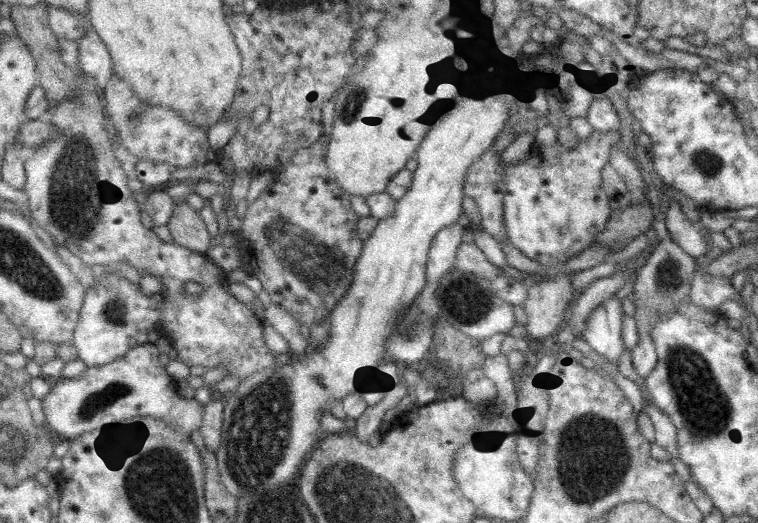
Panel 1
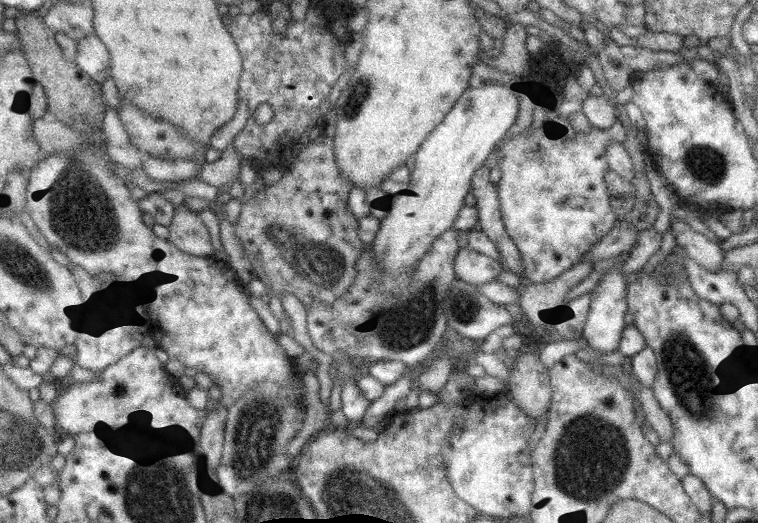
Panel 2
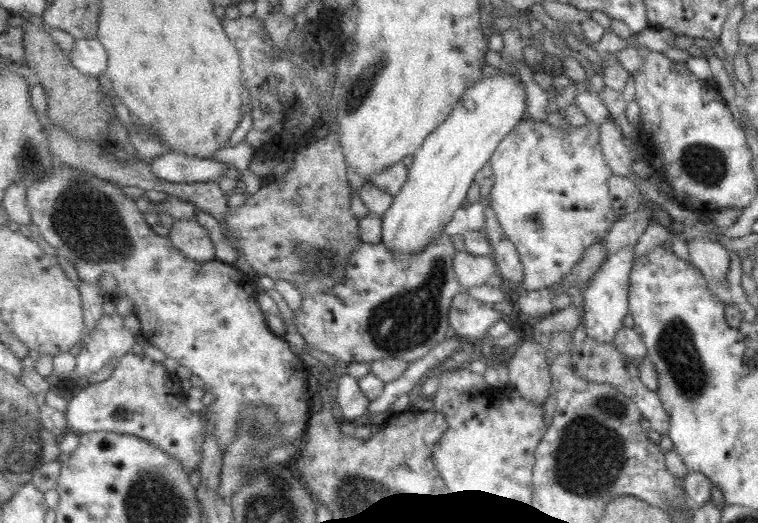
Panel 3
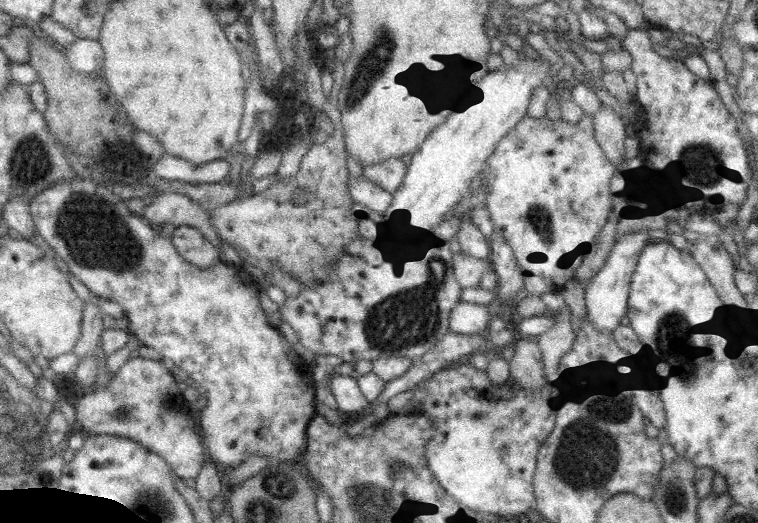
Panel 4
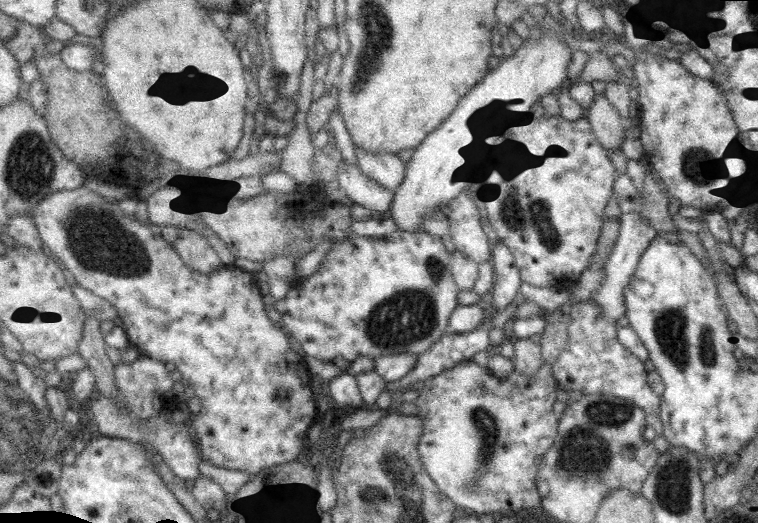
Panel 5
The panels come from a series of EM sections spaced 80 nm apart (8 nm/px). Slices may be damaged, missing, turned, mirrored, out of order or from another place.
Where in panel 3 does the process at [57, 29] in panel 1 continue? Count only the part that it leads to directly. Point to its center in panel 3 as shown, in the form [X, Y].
[77, 12]

